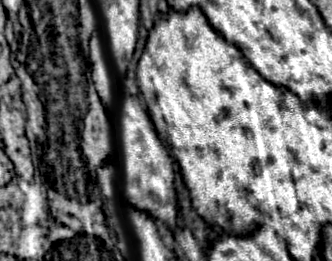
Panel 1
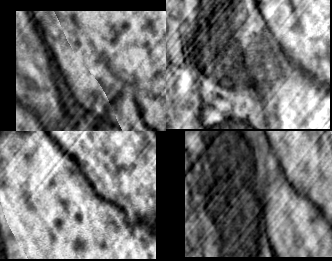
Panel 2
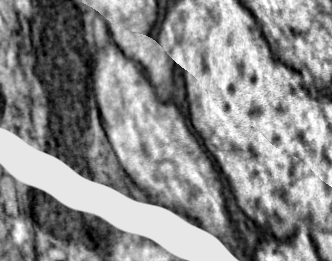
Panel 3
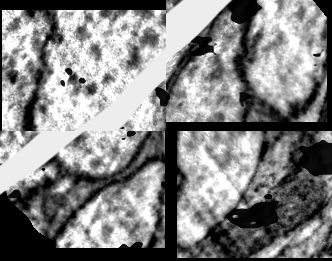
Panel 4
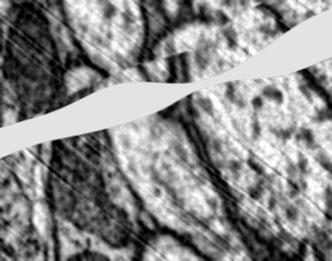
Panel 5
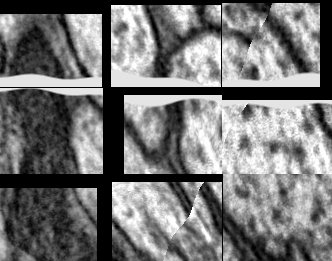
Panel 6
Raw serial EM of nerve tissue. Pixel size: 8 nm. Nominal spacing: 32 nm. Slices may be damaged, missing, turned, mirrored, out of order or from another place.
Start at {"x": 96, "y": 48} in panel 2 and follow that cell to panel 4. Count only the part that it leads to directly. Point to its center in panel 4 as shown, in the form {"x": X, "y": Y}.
{"x": 105, "y": 43}

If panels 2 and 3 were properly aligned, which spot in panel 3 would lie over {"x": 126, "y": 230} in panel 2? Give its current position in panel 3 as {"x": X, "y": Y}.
{"x": 302, "y": 92}

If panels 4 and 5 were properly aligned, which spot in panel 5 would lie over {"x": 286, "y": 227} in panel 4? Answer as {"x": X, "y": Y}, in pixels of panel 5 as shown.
{"x": 52, "y": 160}

